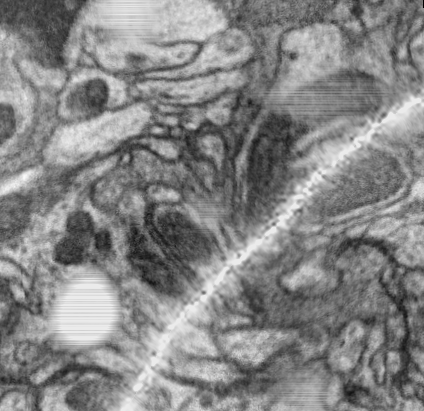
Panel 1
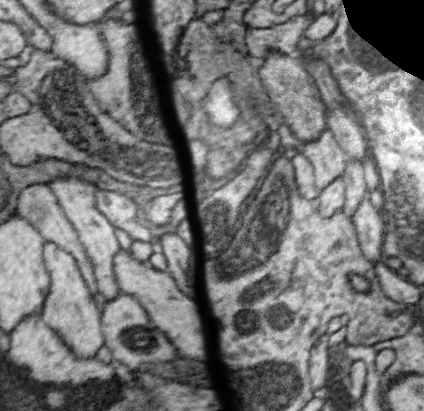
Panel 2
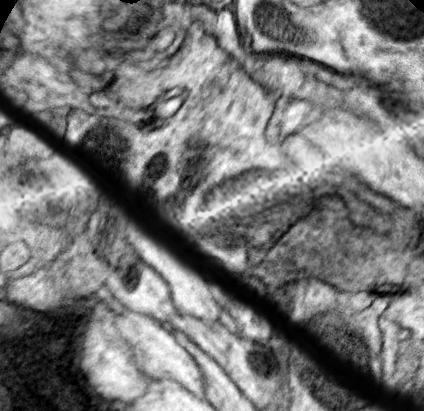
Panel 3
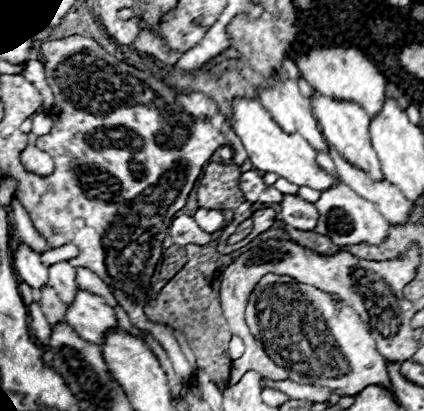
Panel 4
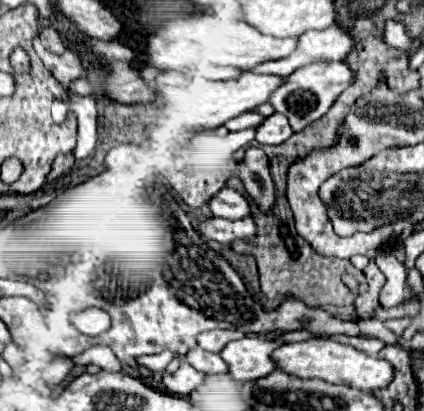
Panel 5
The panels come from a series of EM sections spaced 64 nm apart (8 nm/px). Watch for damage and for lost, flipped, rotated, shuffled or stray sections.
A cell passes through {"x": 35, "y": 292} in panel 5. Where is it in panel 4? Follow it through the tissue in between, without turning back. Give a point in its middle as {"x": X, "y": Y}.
{"x": 34, "y": 74}

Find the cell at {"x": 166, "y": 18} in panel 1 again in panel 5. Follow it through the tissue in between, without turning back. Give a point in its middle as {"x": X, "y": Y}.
{"x": 286, "y": 11}

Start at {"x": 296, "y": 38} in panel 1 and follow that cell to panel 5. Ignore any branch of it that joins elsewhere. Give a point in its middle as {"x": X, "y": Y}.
{"x": 382, "y": 119}

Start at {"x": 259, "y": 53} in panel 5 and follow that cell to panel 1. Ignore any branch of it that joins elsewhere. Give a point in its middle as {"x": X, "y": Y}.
{"x": 126, "y": 53}

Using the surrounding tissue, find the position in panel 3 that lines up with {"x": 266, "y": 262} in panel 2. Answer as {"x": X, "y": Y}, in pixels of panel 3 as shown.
{"x": 211, "y": 187}

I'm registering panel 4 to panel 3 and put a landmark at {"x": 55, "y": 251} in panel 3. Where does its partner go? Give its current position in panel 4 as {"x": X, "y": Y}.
{"x": 217, "y": 8}

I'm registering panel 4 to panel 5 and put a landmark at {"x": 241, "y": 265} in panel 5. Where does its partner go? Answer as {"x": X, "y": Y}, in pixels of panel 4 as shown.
{"x": 172, "y": 260}

